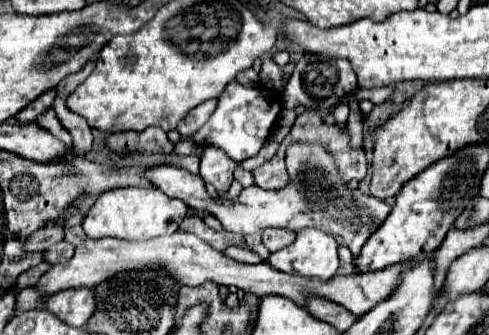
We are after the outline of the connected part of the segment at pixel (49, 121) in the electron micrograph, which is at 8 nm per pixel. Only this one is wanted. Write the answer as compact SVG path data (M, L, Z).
M49 109L47 113L43 113L43 115L37 119L37 125L43 127L43 129L47 129L47 131L51 131L57 139L61 139L67 147L71 147L71 135L61 127L61 123L57 121L53 109Z

